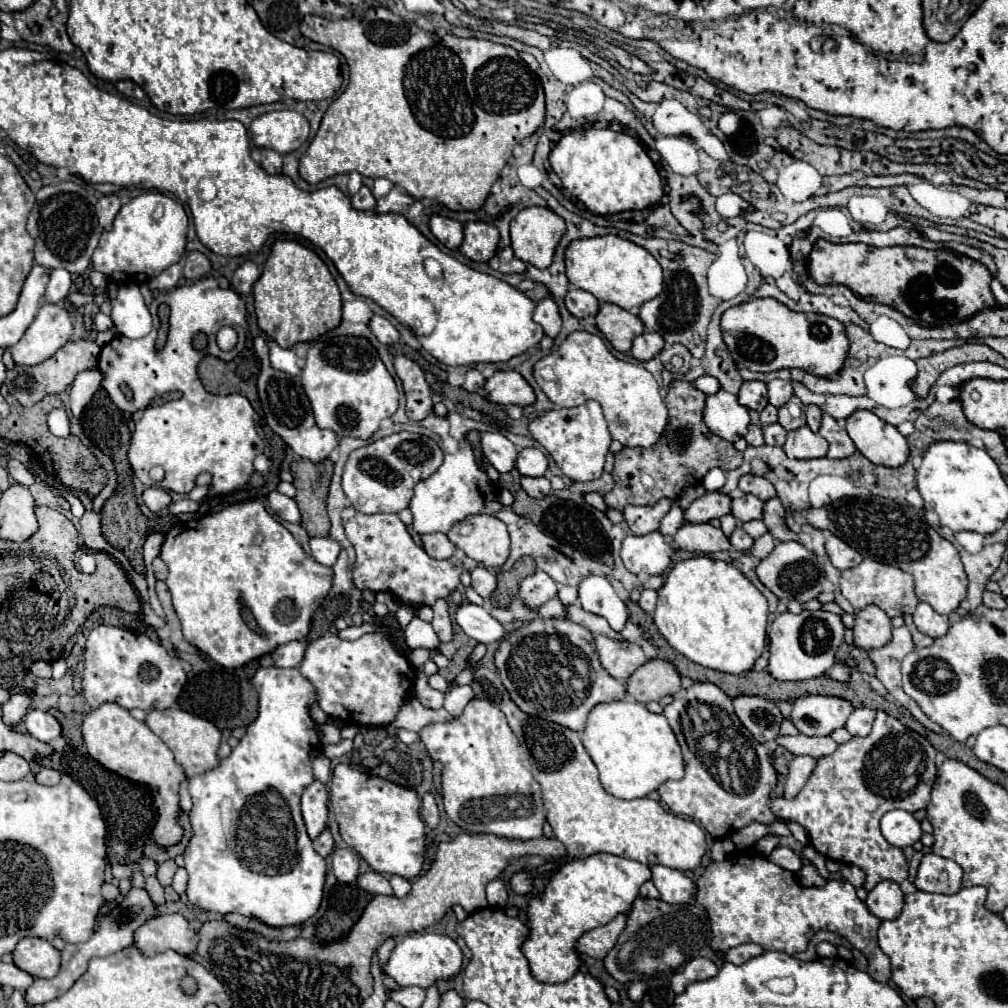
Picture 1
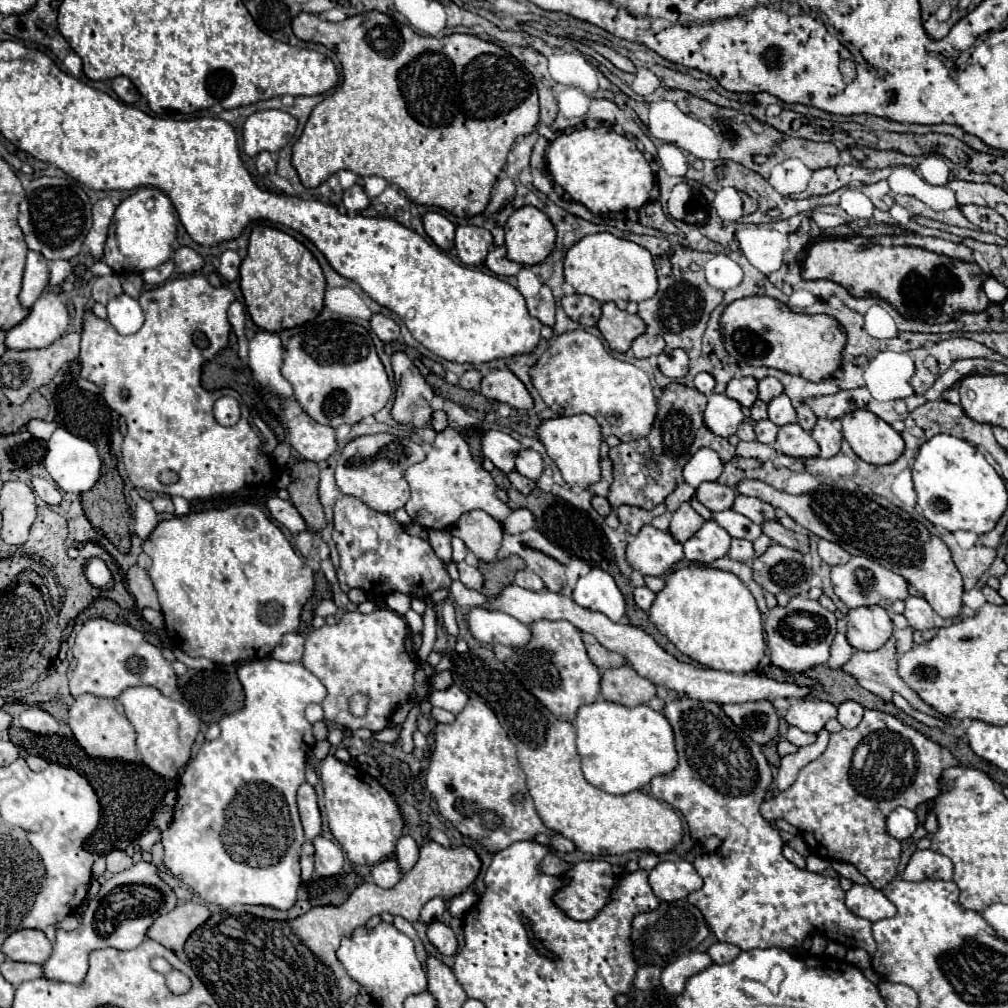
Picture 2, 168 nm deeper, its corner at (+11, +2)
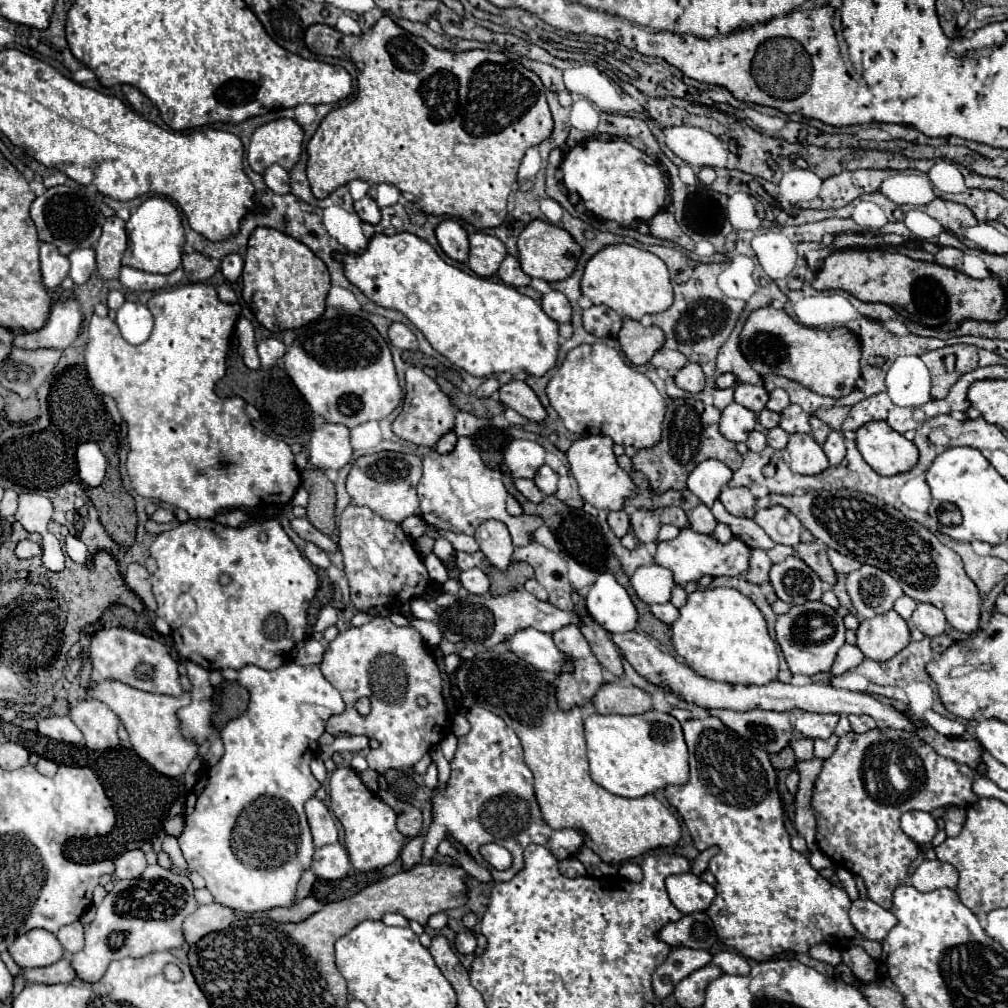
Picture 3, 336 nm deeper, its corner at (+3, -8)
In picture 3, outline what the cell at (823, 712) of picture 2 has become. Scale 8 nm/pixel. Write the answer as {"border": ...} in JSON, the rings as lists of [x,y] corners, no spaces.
{"border":[[[793,710],[793,714],[795,714],[795,730],[813,740],[829,738],[839,722],[837,714],[815,714],[803,710]]]}

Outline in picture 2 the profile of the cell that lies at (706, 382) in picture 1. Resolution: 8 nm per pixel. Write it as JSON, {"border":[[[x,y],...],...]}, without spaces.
{"border":[[[701,372],[701,374],[695,376],[695,388],[709,396],[713,392],[713,388],[715,388],[715,378],[709,372]]]}

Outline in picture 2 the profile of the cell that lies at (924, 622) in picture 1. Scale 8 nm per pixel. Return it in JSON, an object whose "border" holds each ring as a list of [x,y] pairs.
{"border":[[[909,596],[905,600],[905,614],[913,630],[929,630],[944,627],[948,622],[935,613],[925,598]]]}

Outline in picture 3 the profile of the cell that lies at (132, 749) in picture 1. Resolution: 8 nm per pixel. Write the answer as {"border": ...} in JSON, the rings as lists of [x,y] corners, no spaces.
{"border":[[[81,700],[71,706],[69,712],[75,726],[83,732],[87,748],[103,754],[115,746],[119,746],[117,726],[119,718],[99,700]]]}

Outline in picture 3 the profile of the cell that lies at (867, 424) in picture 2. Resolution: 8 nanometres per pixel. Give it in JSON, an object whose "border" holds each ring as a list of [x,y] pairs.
{"border":[[[867,422],[855,434],[863,460],[881,476],[909,472],[919,460],[917,446],[887,422]]]}

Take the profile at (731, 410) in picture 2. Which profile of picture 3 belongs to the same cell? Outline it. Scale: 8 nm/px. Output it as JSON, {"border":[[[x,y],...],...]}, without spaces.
{"border":[[[731,402],[723,412],[721,412],[721,422],[719,422],[719,432],[731,440],[731,442],[745,442],[749,432],[755,428],[757,414],[747,410],[745,406]]]}

